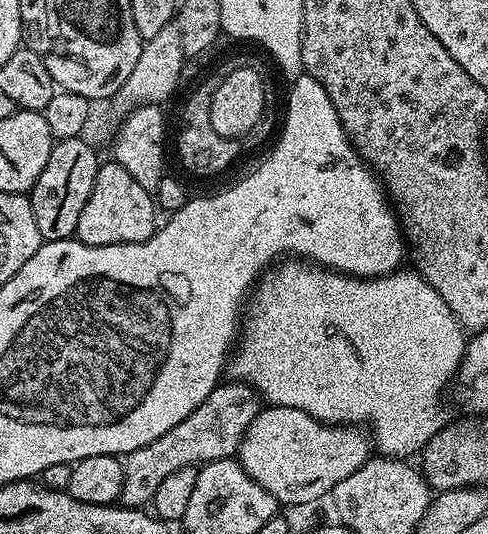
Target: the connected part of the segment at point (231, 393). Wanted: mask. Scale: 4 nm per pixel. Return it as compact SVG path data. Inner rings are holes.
M235 380L221 381L214 392L210 392L210 396L206 396L206 400L202 400L202 404L198 404L198 408L194 408L186 420L182 420L182 424L174 424L170 432L158 436L158 440L150 440L150 444L130 452L123 459L124 483L119 501L133 508L147 507L154 492L158 492L158 487L170 475L178 472L178 468L199 467L205 462L233 457L261 409L262 399L254 387Z

